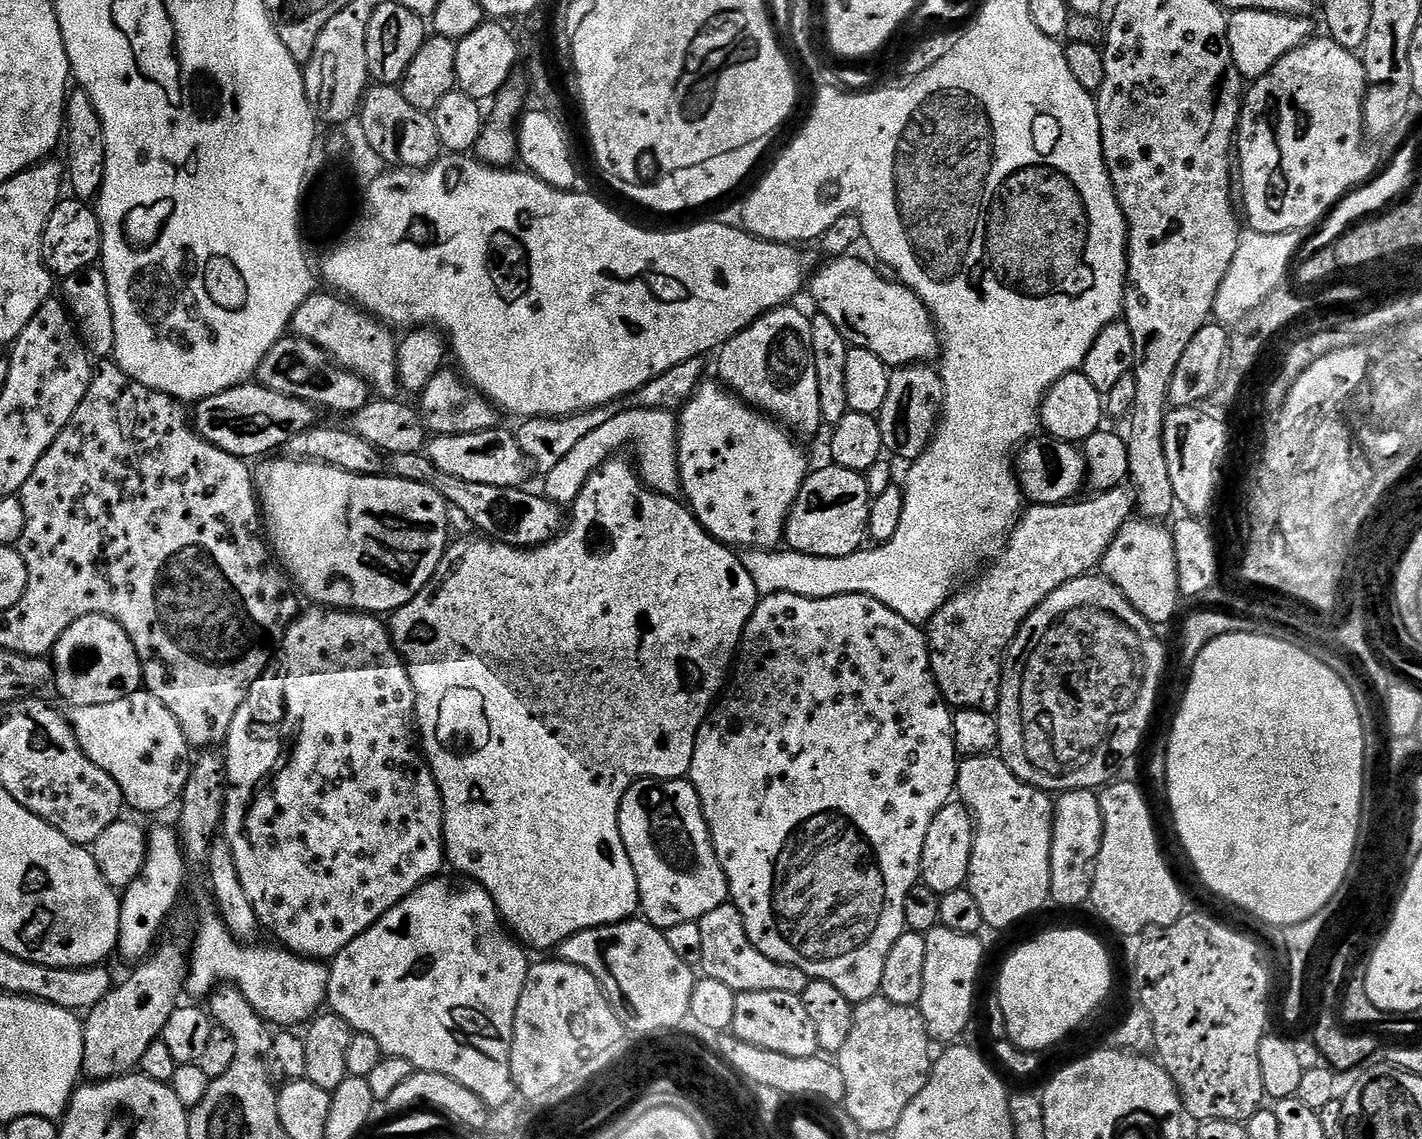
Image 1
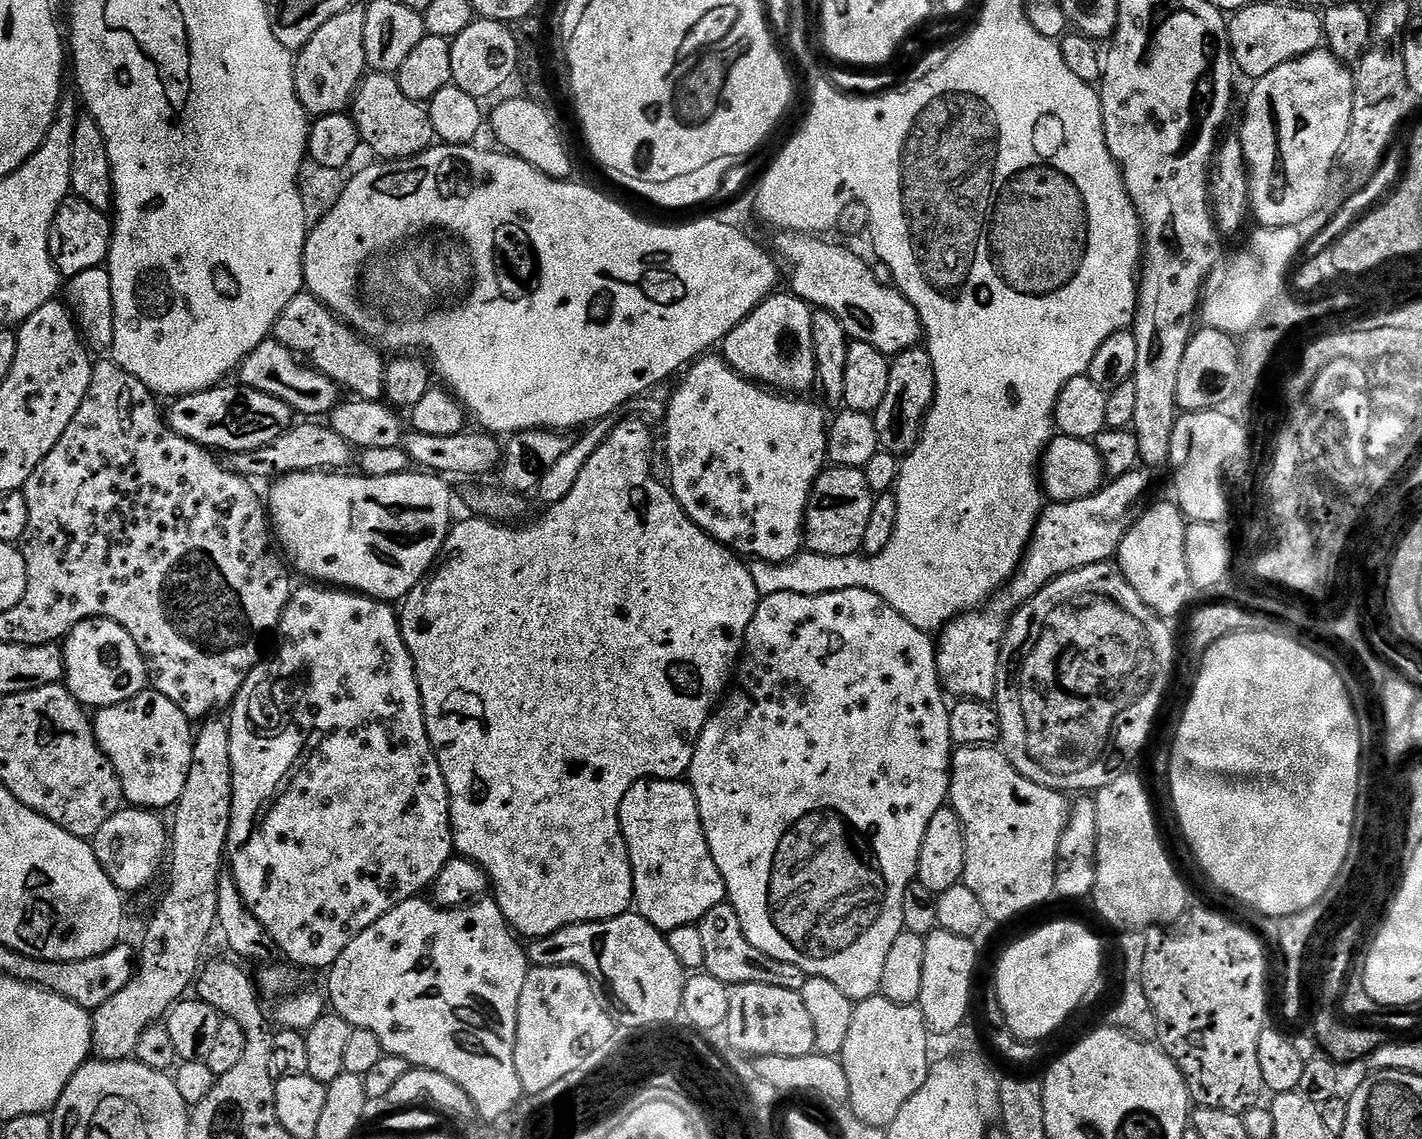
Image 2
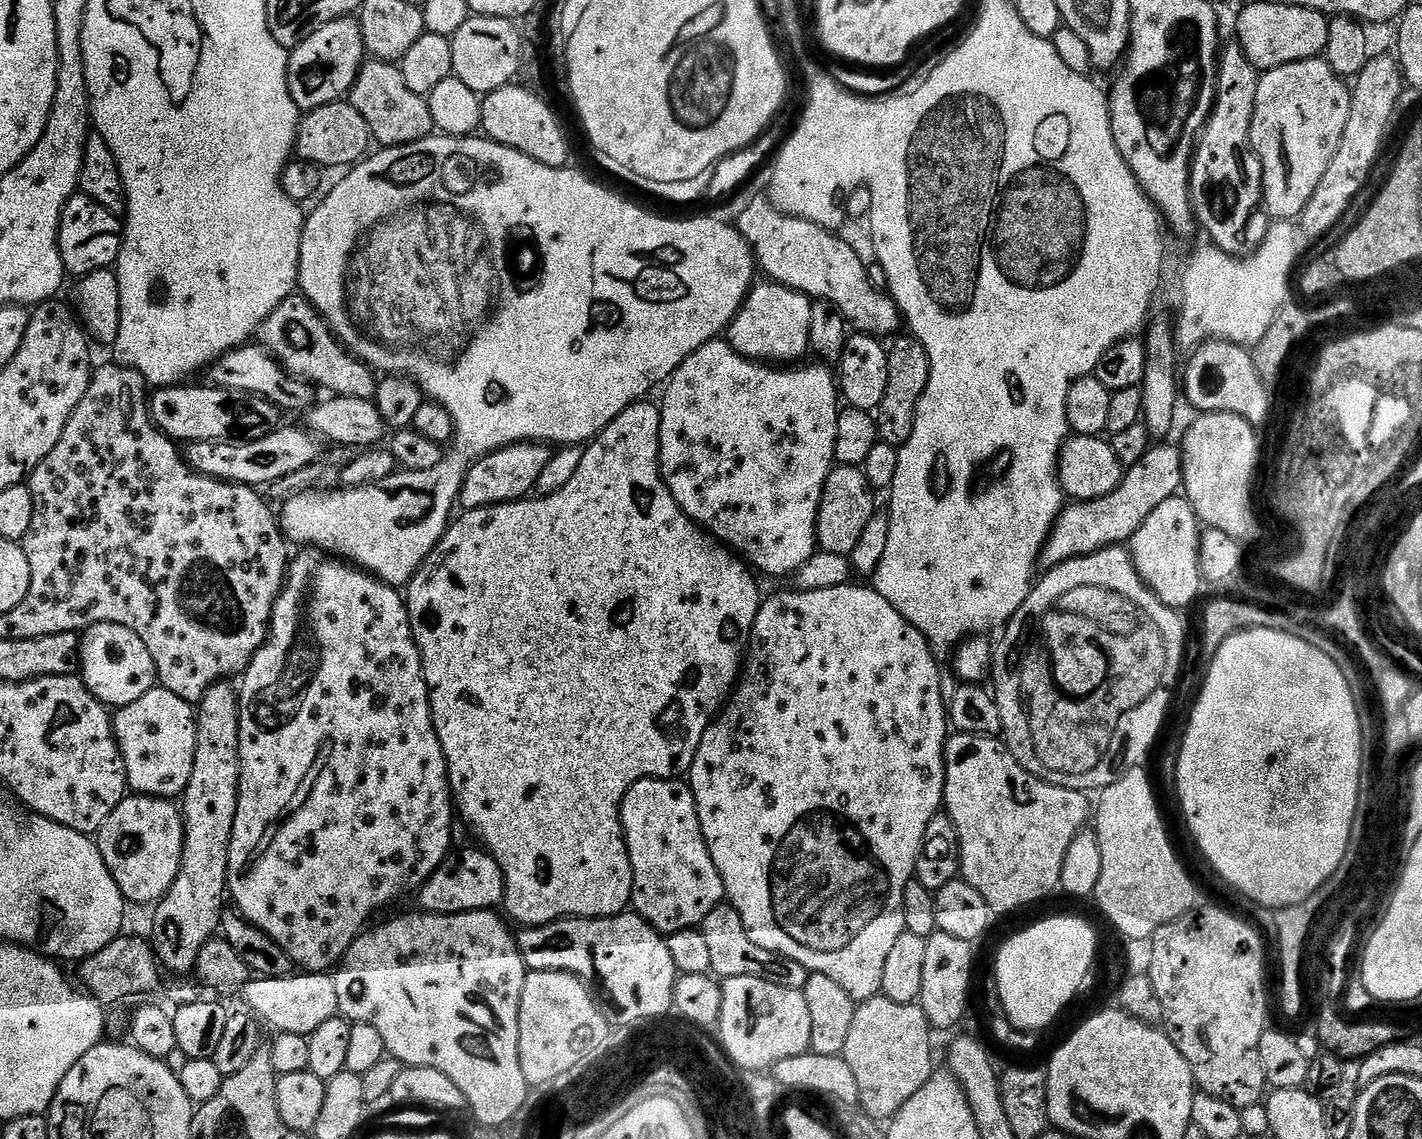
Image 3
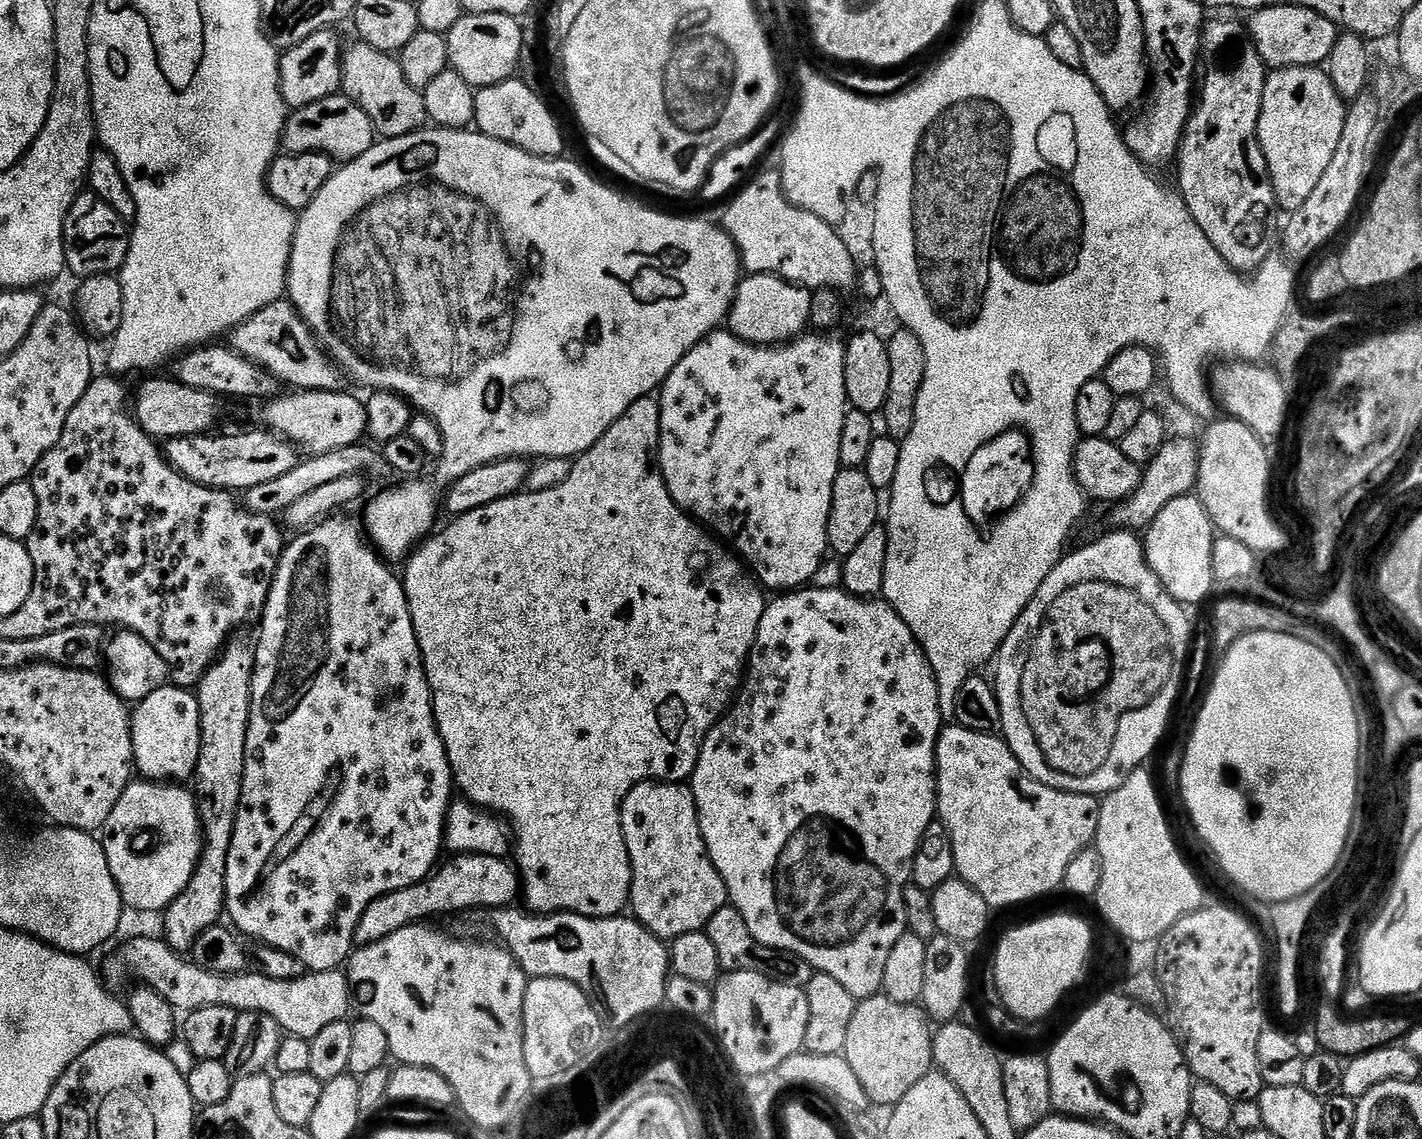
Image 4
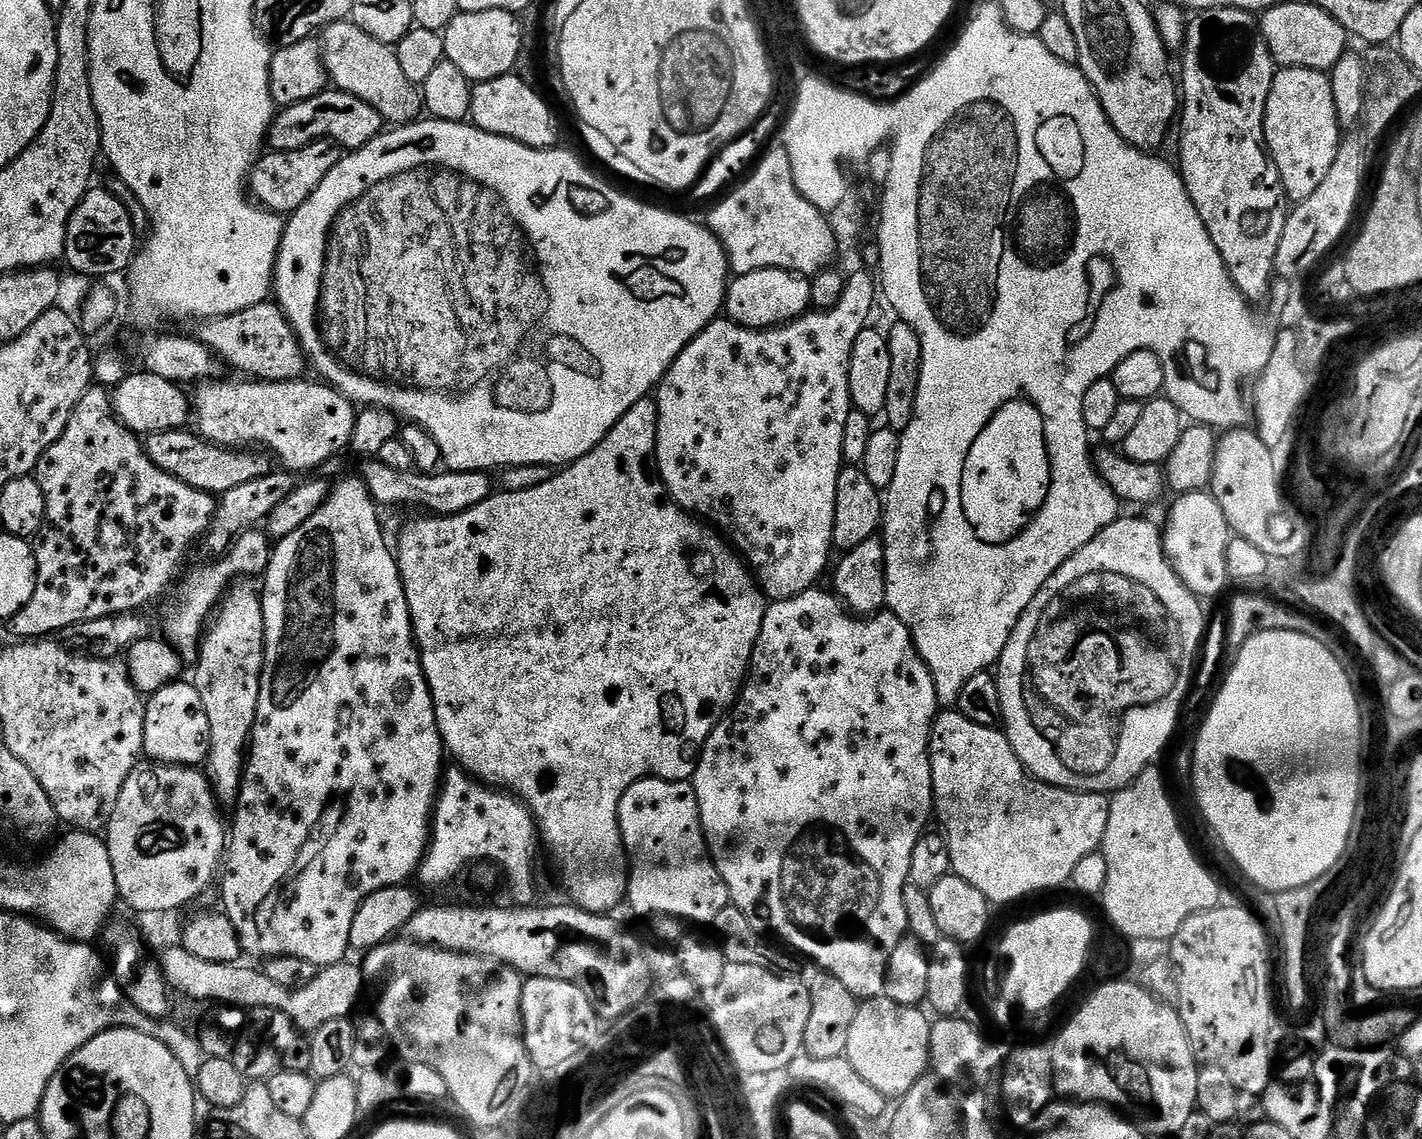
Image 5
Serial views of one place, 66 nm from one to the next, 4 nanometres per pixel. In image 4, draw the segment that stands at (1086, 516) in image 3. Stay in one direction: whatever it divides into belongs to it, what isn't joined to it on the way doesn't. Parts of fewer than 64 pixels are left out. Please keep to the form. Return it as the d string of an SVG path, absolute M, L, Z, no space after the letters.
M1176 436L1165 440L1162 450L1143 469L1142 479L1138 490L1127 500L1120 501L1111 509L1112 520L1120 530L1147 530L1158 518L1158 514L1167 504L1174 502L1174 498L1189 495L1196 487L1198 466L1200 465L1200 450L1197 441L1188 436Z

